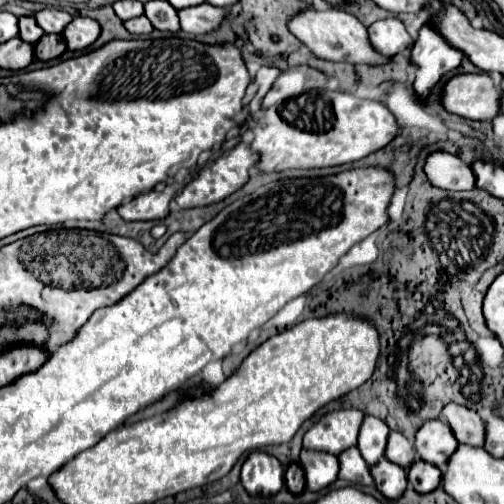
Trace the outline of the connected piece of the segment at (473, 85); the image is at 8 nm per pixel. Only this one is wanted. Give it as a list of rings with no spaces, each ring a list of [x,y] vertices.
[[[457,74],[443,86],[443,106],[463,118],[491,122],[501,112],[501,90],[487,74]]]

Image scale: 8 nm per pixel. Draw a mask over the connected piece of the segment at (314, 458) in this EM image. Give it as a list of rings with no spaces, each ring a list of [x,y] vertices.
[[[303,448],[301,456],[299,456],[299,464],[305,472],[305,484],[313,492],[323,490],[331,482],[337,480],[339,462],[337,462],[337,456],[333,456],[333,454]]]

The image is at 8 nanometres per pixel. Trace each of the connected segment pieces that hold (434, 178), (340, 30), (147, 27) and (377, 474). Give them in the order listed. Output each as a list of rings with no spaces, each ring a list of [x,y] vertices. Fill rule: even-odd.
[[[447,152],[431,154],[425,164],[425,174],[429,182],[437,188],[445,188],[445,190],[475,188],[475,174],[471,172],[471,166],[465,164],[461,158]]]
[[[329,8],[329,10],[303,10],[289,22],[291,32],[317,56],[331,62],[349,62],[349,64],[367,64],[367,66],[383,66],[391,62],[389,56],[379,54],[367,36],[367,28],[351,14]]]
[[[139,16],[139,18],[131,18],[125,22],[125,28],[131,32],[131,34],[149,34],[153,30],[151,22],[147,20],[147,16]]]
[[[381,458],[371,466],[371,476],[375,480],[375,488],[389,500],[399,498],[407,488],[407,474],[393,462],[387,462],[387,458]]]

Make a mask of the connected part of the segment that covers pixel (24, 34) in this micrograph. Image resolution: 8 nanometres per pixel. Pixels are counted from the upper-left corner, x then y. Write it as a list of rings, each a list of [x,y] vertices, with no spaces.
[[[19,18],[19,38],[23,38],[29,44],[35,44],[35,42],[39,42],[39,38],[43,34],[45,32],[37,26],[37,22],[33,18]]]

